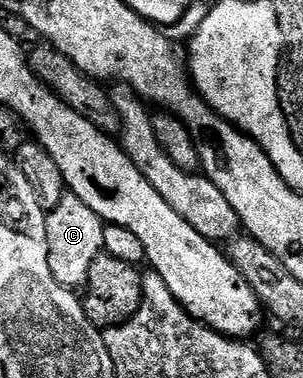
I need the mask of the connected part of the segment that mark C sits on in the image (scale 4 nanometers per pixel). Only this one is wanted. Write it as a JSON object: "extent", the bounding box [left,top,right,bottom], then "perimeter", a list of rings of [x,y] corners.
{"extent":[47,195,105,290],"perimeter":[[[64,195],[64,200],[47,212],[47,245],[49,246],[49,270],[53,270],[53,278],[61,282],[61,286],[79,290],[86,285],[89,266],[93,266],[93,258],[103,252],[103,225],[105,221],[85,202],[76,196]]]}

